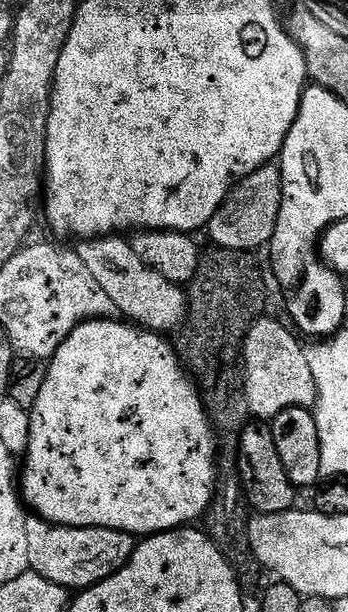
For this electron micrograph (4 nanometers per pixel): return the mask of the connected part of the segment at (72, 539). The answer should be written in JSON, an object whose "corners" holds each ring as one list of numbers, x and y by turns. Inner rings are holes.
{"corners":[[29,517,26,521,26,549,30,552,30,569,46,577,46,581,54,581,54,585,62,585,72,593,98,585,106,581,106,577,118,573,118,569,130,561,136,544,137,540,126,532,105,527,63,527,39,517]]}

